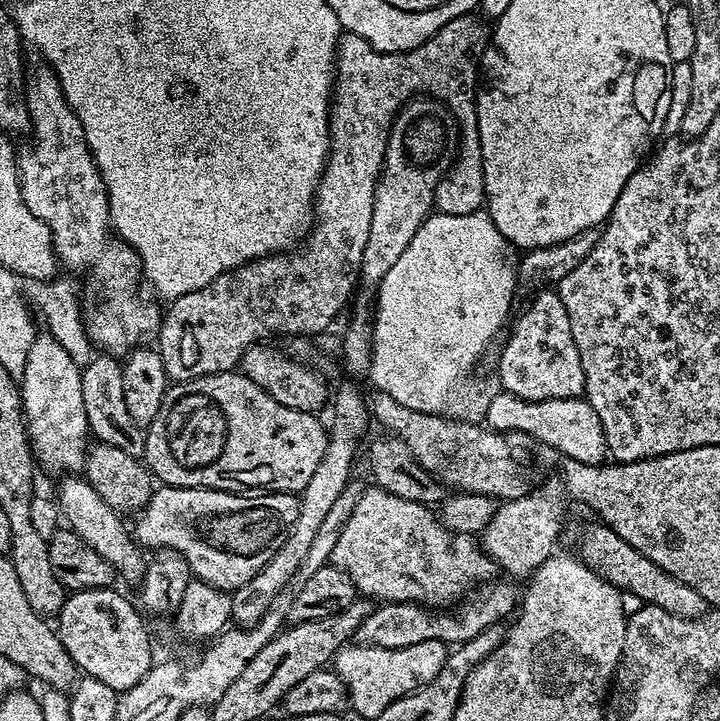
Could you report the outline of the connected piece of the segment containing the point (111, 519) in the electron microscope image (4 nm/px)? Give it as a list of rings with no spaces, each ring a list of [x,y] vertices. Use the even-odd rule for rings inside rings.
[[[68,474],[63,477],[60,484],[60,496],[58,495],[58,507],[60,515],[67,522],[72,532],[78,534],[80,538],[92,550],[97,551],[110,562],[112,568],[116,569],[119,577],[133,584],[139,583],[144,576],[144,565],[146,563],[140,546],[136,543],[131,531],[126,530],[121,513],[116,512],[90,486],[87,479],[78,474]]]

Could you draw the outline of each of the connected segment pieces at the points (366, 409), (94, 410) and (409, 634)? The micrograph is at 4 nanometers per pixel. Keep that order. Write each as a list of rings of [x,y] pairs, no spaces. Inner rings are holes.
[[[344,384],[337,392],[335,389],[331,408],[332,428],[330,424],[326,454],[322,454],[322,462],[318,462],[314,475],[310,477],[310,482],[306,482],[306,486],[298,493],[300,501],[298,518],[294,522],[291,534],[286,538],[286,542],[282,542],[278,554],[274,554],[274,558],[265,568],[258,570],[258,574],[254,574],[250,582],[246,582],[231,593],[231,619],[237,625],[254,625],[270,610],[272,603],[290,582],[291,575],[309,553],[309,545],[312,545],[313,539],[317,536],[317,531],[321,523],[325,521],[330,506],[334,506],[338,494],[342,494],[349,480],[353,479],[352,459],[356,456],[356,443],[363,438],[364,431],[367,430],[368,424],[370,425],[370,404],[366,396],[363,396],[354,385]]]
[[[107,354],[93,355],[80,373],[82,378],[82,406],[86,406],[86,422],[89,433],[99,443],[126,450],[137,458],[144,455],[144,432],[126,411],[126,397],[122,390],[122,364]]]
[[[488,582],[477,587],[471,593],[472,604],[461,603],[455,610],[433,610],[418,604],[381,603],[373,607],[371,615],[364,619],[362,626],[358,626],[355,643],[366,648],[405,648],[431,640],[441,640],[449,646],[464,644],[492,624],[504,622],[508,615],[511,617],[517,611],[518,592],[516,596],[515,586],[496,583]]]

